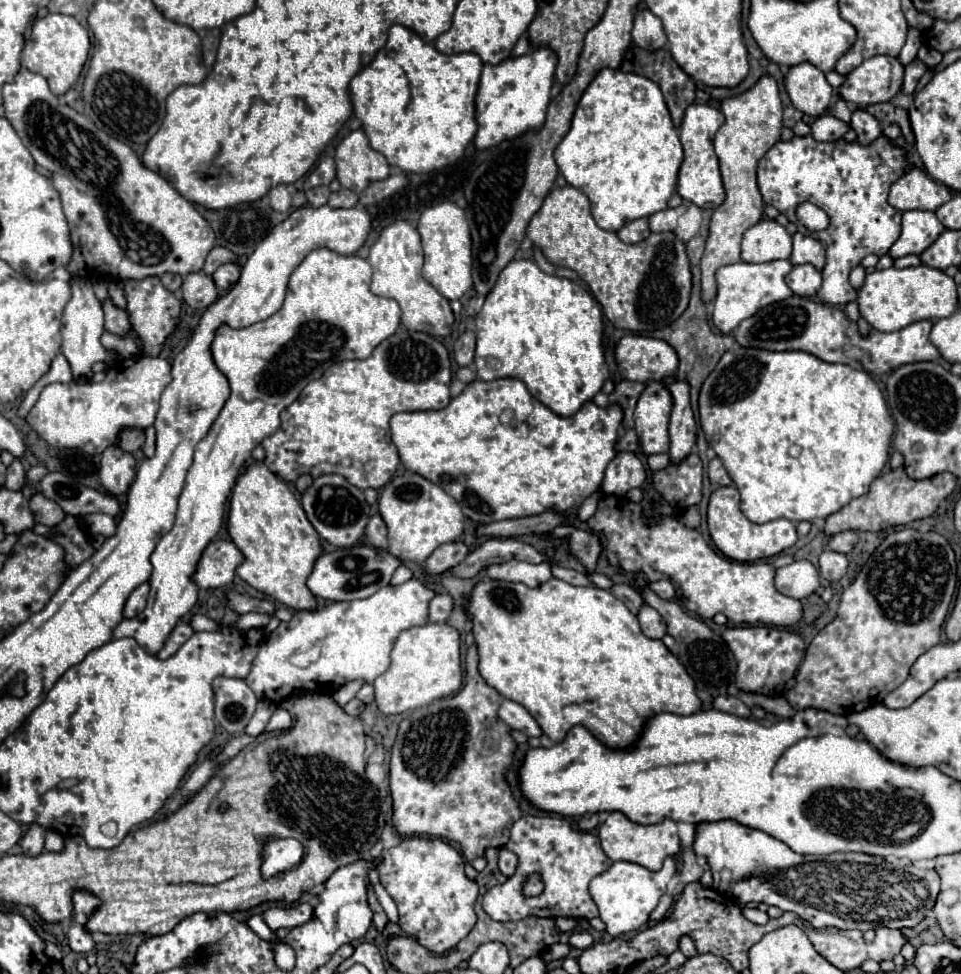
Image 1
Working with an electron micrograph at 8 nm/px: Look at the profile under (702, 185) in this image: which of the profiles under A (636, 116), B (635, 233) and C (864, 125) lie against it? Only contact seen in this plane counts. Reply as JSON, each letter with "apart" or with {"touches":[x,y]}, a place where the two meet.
{"A":{"touches":[682,159]},"B":"apart","C":"apart"}

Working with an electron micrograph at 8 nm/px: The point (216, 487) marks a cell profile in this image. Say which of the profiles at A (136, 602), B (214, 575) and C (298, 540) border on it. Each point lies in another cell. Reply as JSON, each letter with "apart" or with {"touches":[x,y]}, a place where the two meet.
{"A":{"touches":[145,604]},"B":{"touches":[198,563]},"C":{"touches":[235,484]}}

